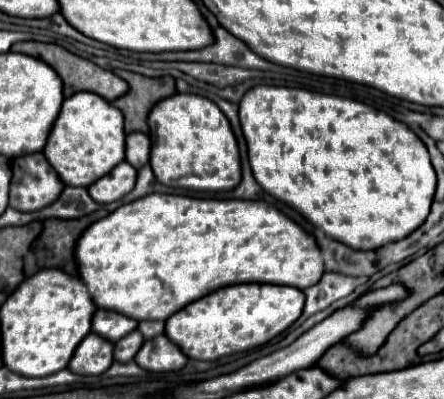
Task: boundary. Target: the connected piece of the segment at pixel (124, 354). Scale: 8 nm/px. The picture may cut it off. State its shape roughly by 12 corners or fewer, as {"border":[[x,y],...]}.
{"border":[[133,330],[115,344],[115,360],[129,362],[143,344],[143,334]]}

